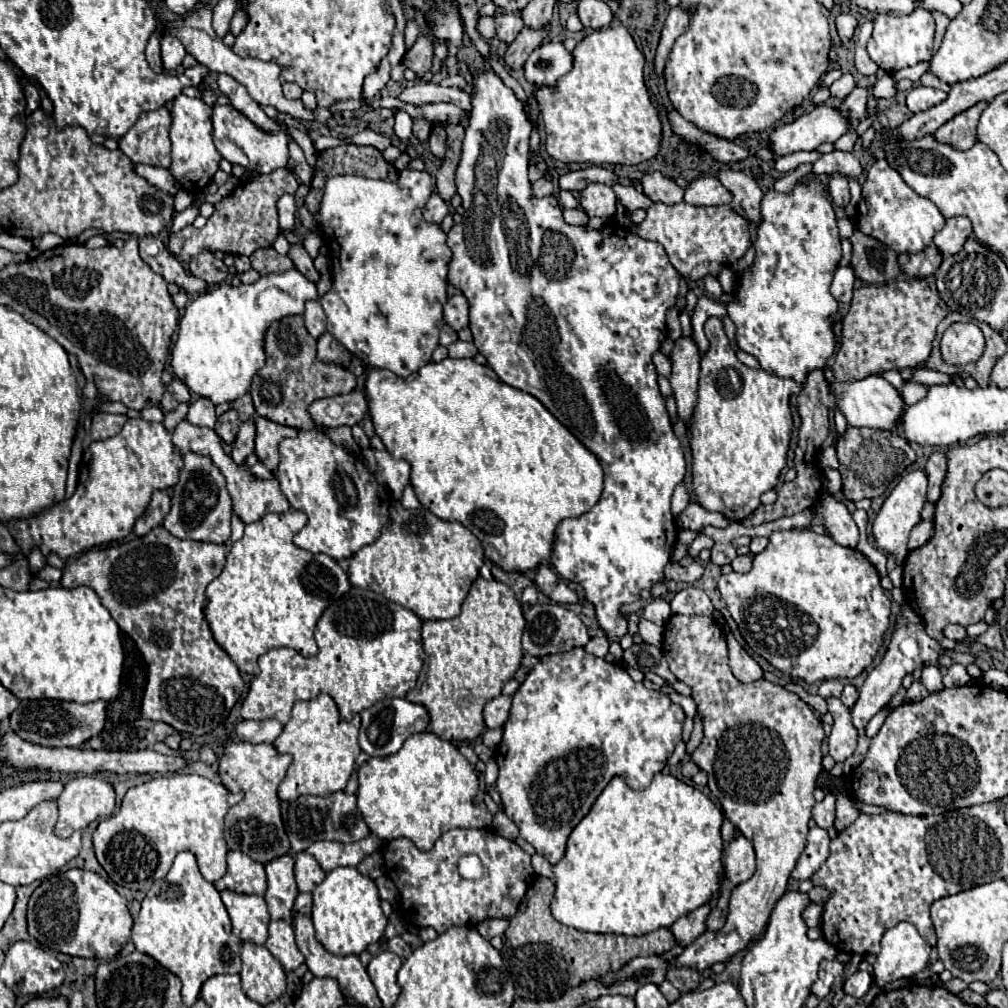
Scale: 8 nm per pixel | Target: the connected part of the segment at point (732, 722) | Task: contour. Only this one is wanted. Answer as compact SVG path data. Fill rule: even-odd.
M672 615L664 627L662 651L670 665L670 671L692 689L692 699L696 701L698 715L702 717L704 737L692 753L692 763L696 763L700 771L708 775L708 789L720 801L726 819L734 823L734 827L738 827L738 831L748 837L756 849L756 871L748 881L732 887L728 899L730 911L724 927L720 931L706 931L678 957L668 961L668 969L694 967L702 973L714 963L728 963L732 955L746 949L756 937L766 931L770 913L776 901L784 895L788 877L806 845L808 821L814 807L816 779L822 773L820 743L824 739L824 731L820 719L796 693L790 693L784 687L774 685L766 679L742 683L732 675L728 667L726 637L712 617Z

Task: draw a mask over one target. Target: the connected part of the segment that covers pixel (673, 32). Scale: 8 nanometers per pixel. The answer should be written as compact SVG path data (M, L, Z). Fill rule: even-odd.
M680 7L670 9L670 13L664 21L664 27L662 27L662 37L660 37L658 49L656 49L656 59L654 59L656 75L662 75L664 65L668 61L668 53L670 53L676 37L688 29L688 23L690 23L690 15L684 9L680 9Z

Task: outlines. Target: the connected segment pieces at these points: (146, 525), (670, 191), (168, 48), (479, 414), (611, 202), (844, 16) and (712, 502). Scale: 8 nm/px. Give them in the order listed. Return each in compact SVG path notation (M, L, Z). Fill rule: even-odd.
M154 491L148 509L144 511L144 515L134 525L134 533L136 535L144 535L150 529L158 527L168 511L170 511L170 497L168 497L168 493L166 491Z
M652 171L646 173L642 177L642 187L644 187L644 195L650 197L654 203L680 203L684 199L684 189L678 187L670 177L664 177L660 171Z
M162 35L160 47L162 47L162 63L164 63L164 69L166 71L174 71L176 67L180 67L182 59L186 55L184 45L176 37L172 37L172 35Z
M448 357L438 363L430 361L428 365L424 365L420 371L412 373L410 377L394 375L388 369L370 369L366 375L366 383L364 383L364 395L368 399L368 413L372 417L376 435L386 445L386 451L392 453L392 457L406 459L412 465L410 483L412 483L414 493L420 499L420 503L444 521L460 521L462 525L466 525L480 539L486 557L490 561L494 561L498 567L502 567L504 571L536 569L536 565L540 565L540 561L550 559L552 537L554 537L556 525L566 517L584 515L600 499L604 473L602 473L602 467L596 461L596 457L584 445L580 445L580 441L576 441L576 437L572 437L572 433L568 433L568 429L564 429L564 425L560 425L560 421L556 421L556 417L552 417L552 413L548 413L548 409L536 397L502 383L488 365L480 365L474 359L450 359Z
M592 183L580 193L580 207L588 217L614 217L616 215L616 195L612 187Z
M840 13L836 17L836 29L838 29L838 35L840 35L844 45L848 41L852 41L852 35L854 35L856 27L858 27L858 19L852 13Z
M710 317L704 331L710 341L710 349L700 363L698 405L688 427L694 455L694 493L704 509L724 513L732 521L742 521L760 505L760 495L774 489L778 483L780 471L786 465L786 453L792 437L792 415L788 399L792 393L800 393L802 387L792 379L782 379L764 369L750 369L740 363L732 351L730 339L724 333L722 319Z

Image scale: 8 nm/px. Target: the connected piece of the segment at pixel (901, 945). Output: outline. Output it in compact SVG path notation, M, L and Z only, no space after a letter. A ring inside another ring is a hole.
M898 923L882 937L882 951L874 963L874 981L878 985L908 979L928 965L930 945L920 937L912 923Z

